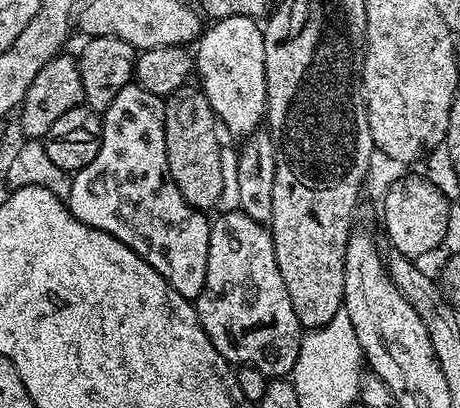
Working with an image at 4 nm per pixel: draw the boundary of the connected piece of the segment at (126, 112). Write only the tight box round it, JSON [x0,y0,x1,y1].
[68,82,211,302]

